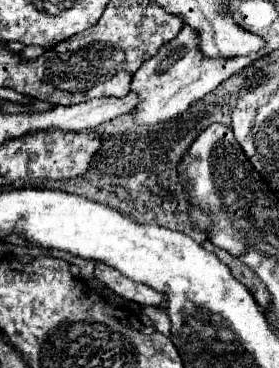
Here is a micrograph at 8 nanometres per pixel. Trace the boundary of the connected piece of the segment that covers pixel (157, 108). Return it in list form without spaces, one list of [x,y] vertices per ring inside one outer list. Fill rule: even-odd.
[[[184,26],[170,44],[162,46],[160,52],[146,60],[146,64],[142,64],[142,68],[138,68],[138,72],[134,74],[130,84],[130,92],[138,96],[138,104],[132,110],[134,124],[154,126],[172,120],[174,116],[186,112],[194,100],[200,100],[220,82],[252,64],[252,60],[254,56],[242,60],[202,60],[202,54],[198,52],[198,40],[194,40],[194,32]]]

